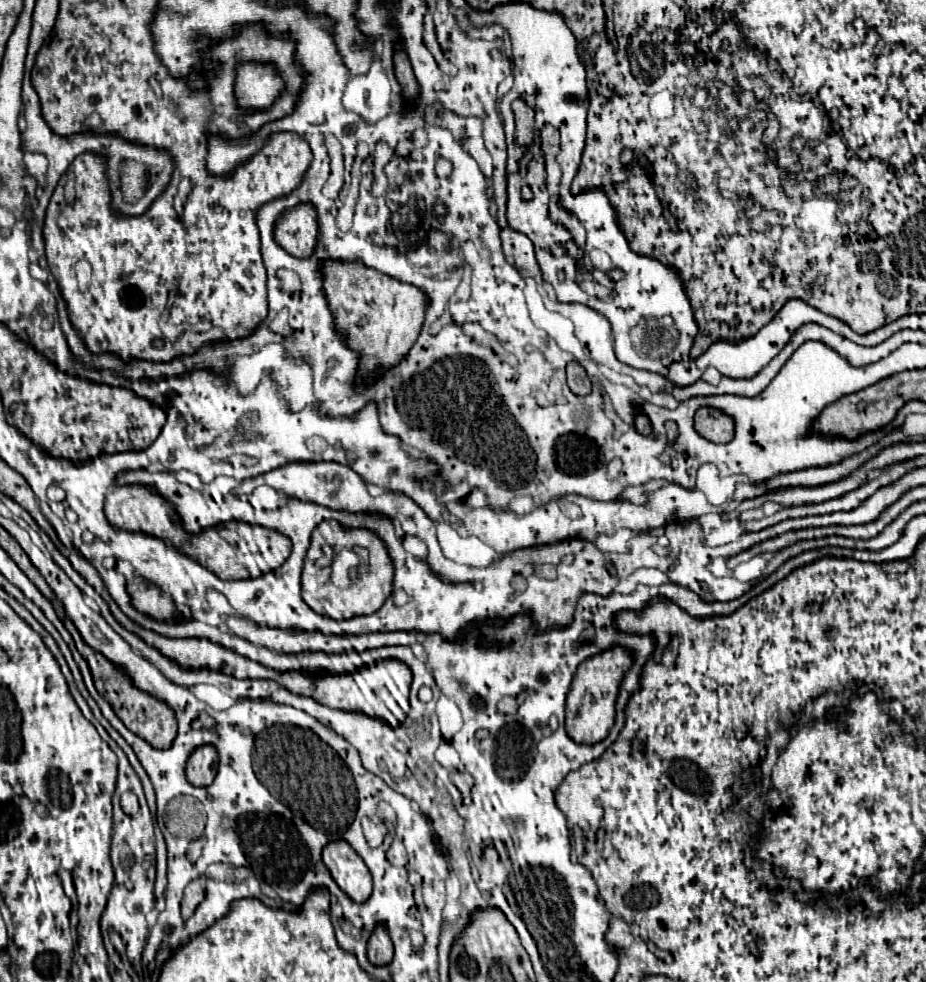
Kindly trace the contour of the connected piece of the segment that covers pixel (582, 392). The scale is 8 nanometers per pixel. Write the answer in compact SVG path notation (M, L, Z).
M576 362L568 364L566 372L568 372L568 386L576 396L588 396L592 392L592 384L580 364L576 364Z

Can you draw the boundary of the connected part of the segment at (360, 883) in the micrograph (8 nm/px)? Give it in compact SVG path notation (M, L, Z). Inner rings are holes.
M344 840L328 844L328 848L324 848L322 852L322 860L330 870L334 882L348 898L352 898L358 904L370 898L372 894L370 872L366 864L360 860L360 856L350 848L350 844L344 844Z

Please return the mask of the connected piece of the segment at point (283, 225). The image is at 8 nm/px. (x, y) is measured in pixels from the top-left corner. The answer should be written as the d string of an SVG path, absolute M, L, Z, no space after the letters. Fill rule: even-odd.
M300 204L280 218L280 246L292 256L310 256L316 248L316 232L316 212L308 204Z

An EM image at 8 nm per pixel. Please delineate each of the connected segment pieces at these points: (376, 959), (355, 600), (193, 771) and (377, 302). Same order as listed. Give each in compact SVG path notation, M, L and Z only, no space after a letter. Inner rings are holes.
M384 926L376 928L372 938L368 940L368 960L374 966L388 966L394 958L394 946Z
M324 522L314 532L314 544L312 544L312 550L310 550L310 562L314 562L322 544L330 544L336 550L340 550L340 548L364 548L364 550L368 550L368 564L364 566L362 580L356 580L348 588L334 586L332 580L330 580L330 570L318 570L312 564L310 564L310 568L304 568L302 600L316 614L322 614L322 616L332 618L332 620L350 620L350 618L356 618L356 616L368 616L368 614L374 614L384 604L384 600L392 594L392 576L394 576L392 560L386 554L382 540L378 536L374 536L370 530L346 530L344 532L336 522Z
M202 746L192 752L186 764L186 778L192 786L210 786L216 778L218 754L212 746Z
M324 260L320 270L322 290L334 318L334 328L342 336L344 346L358 354L354 382L370 382L378 372L400 364L420 334L426 308L424 294L416 286L398 282L358 262Z

